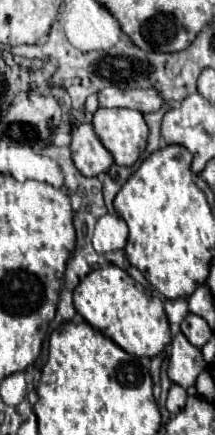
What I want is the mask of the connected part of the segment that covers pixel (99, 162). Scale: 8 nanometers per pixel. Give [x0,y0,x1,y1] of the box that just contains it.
[70,124,114,176]

